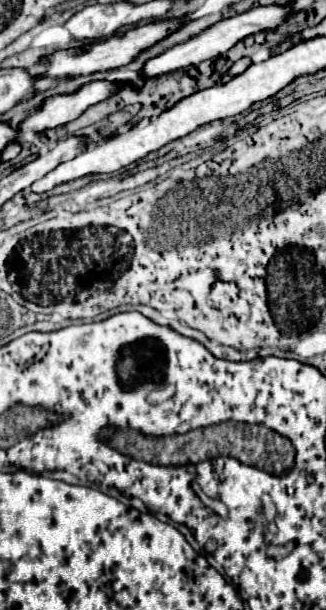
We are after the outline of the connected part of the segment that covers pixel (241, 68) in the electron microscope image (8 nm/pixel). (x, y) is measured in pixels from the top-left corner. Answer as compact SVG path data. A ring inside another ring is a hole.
M242 57L242 59L238 59L238 61L236 61L236 63L234 63L234 65L232 65L232 67L230 67L230 69L228 69L224 75L222 75L222 79L220 79L218 83L228 83L228 81L230 81L230 79L234 79L236 75L244 73L244 71L250 67L250 63L252 63L252 61L250 61L248 57Z

